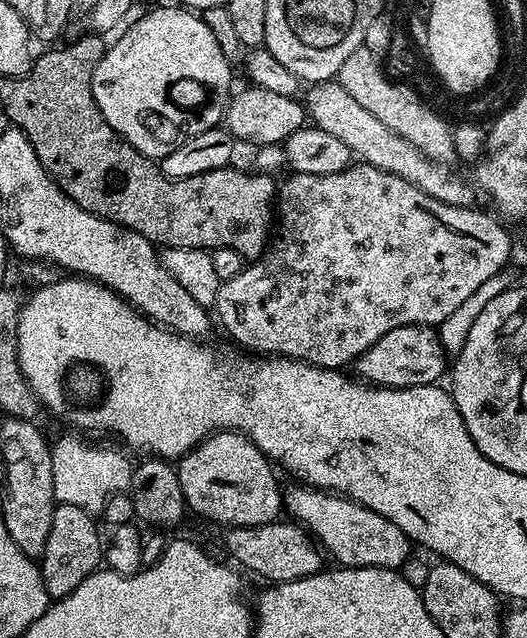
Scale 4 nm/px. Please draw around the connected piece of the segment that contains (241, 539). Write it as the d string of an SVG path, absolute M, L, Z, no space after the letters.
M282 523L262 524L258 528L252 526L227 527L223 531L226 533L223 534L222 540L226 543L227 554L231 556L229 559L235 565L243 564L248 571L263 576L266 582L299 580L323 571L324 556L314 537L300 524Z

